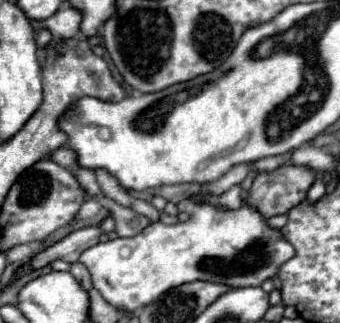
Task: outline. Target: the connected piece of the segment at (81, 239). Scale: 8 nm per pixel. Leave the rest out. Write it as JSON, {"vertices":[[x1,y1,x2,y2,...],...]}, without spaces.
{"vertices":[[82,228,76,230,72,234,68,234,64,240,44,248,42,252,38,252,32,260,30,260,30,268,38,270,38,268,46,268,50,266,54,260,66,260,66,262,76,262,80,258,80,254,88,248,92,248,94,244,98,244,98,238,102,234,102,228]]}

